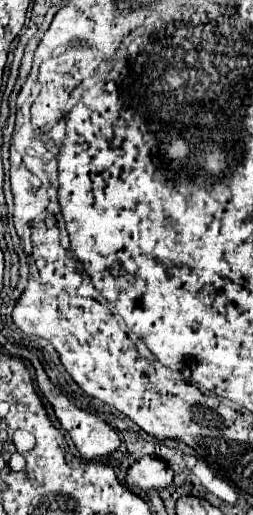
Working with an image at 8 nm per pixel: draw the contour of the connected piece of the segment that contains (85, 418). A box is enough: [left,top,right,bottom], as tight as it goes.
[34,363,120,461]

